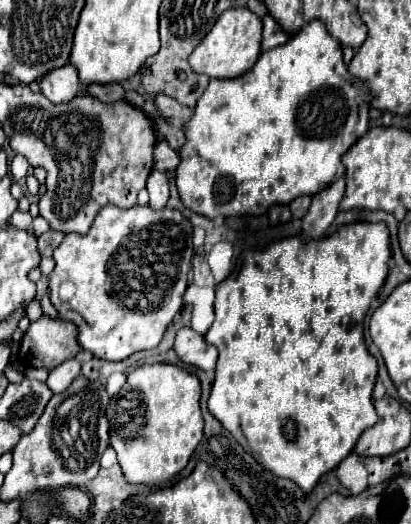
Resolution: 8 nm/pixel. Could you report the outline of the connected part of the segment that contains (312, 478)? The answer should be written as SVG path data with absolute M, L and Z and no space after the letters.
M353 223L317 241L301 241L301 237L289 237L283 241L273 242L261 251L245 251L235 281L223 281L217 285L215 321L209 333L205 335L205 341L219 349L219 359L217 359L217 377L207 407L213 413L213 417L253 455L253 459L259 465L263 465L267 471L275 473L277 477L295 481L305 493L309 493L315 487L315 483L323 473L335 469L353 451L355 443L359 441L365 429L373 427L379 421L371 397L375 377L377 377L377 361L367 351L363 339L363 321L371 307L373 297L377 295L379 287L387 277L389 257L391 257L389 229L385 223Z

